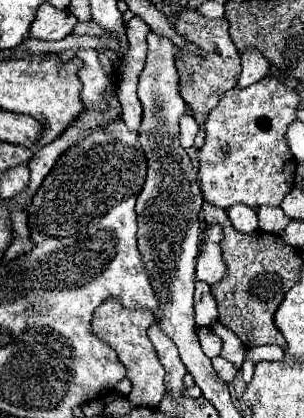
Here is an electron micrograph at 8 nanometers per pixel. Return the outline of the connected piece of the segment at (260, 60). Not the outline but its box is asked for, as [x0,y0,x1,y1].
[238,49,270,87]

